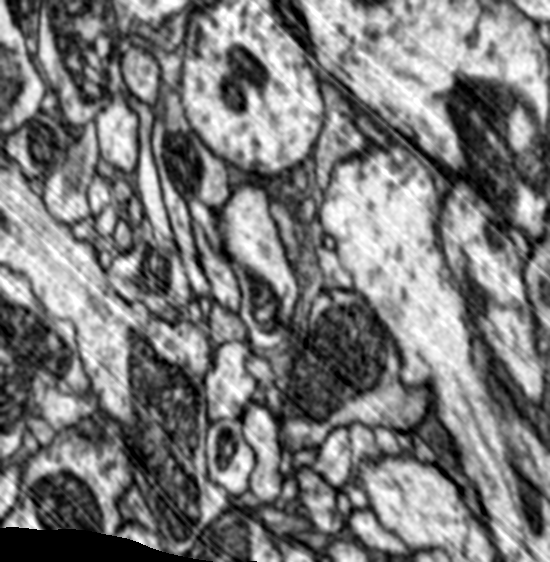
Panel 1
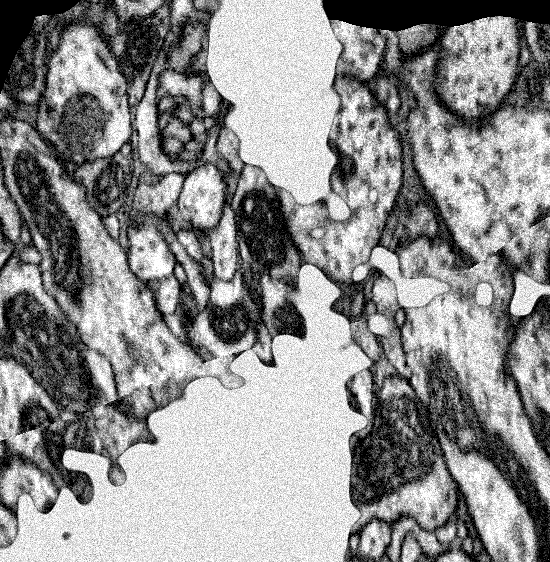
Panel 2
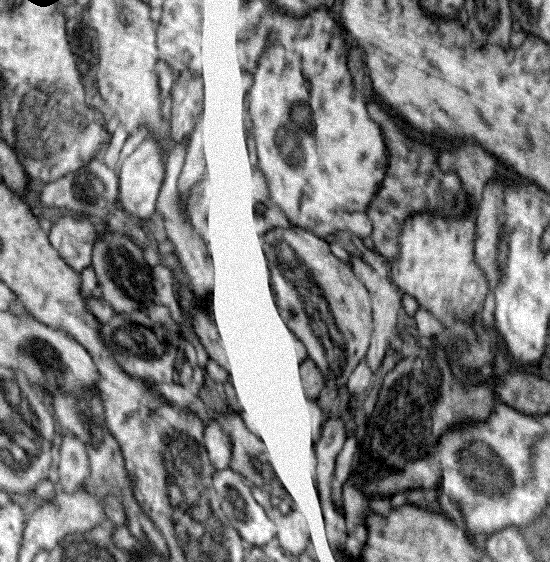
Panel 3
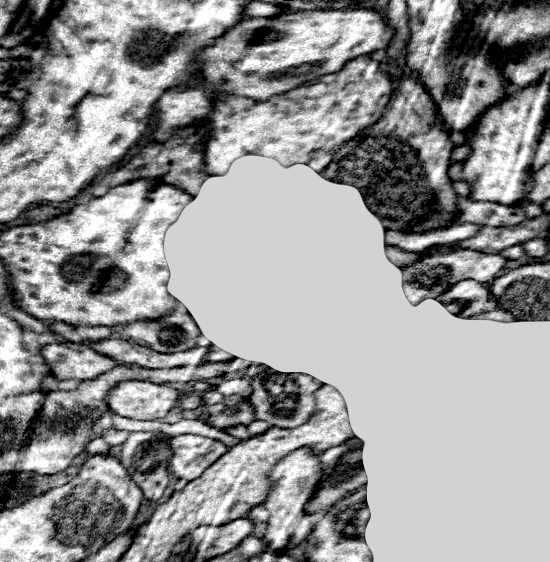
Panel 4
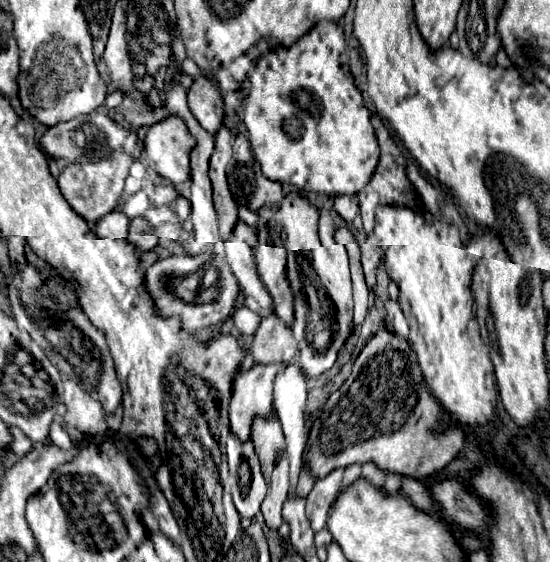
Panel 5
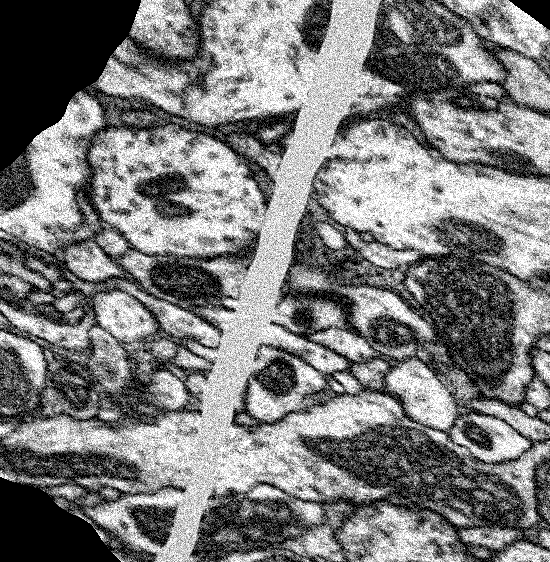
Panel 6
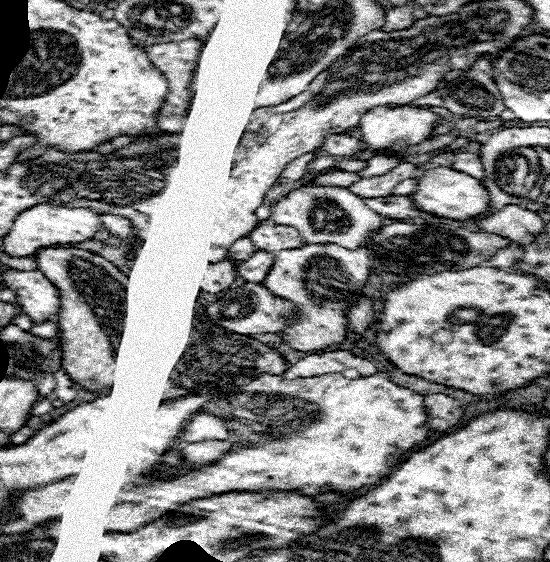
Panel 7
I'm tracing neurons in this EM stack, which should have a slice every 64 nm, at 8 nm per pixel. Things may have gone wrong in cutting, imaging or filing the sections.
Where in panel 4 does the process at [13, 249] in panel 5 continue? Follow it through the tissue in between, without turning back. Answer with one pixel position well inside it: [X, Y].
[259, 514]

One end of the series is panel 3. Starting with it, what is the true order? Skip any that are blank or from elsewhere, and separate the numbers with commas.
3, 4, 5, 1, 6, 2, 7

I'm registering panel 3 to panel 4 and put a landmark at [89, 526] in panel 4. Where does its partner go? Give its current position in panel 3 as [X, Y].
[31, 122]

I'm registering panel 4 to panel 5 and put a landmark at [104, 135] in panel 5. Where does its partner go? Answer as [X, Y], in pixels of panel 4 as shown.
[138, 456]

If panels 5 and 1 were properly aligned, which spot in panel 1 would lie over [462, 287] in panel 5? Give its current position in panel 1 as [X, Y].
[423, 234]

